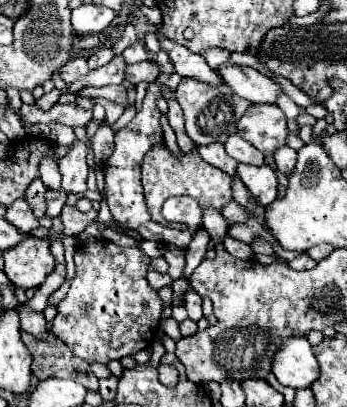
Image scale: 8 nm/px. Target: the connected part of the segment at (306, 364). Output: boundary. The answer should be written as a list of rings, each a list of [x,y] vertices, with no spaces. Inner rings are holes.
[[[293,336],[293,340],[285,340],[273,356],[271,372],[283,386],[295,390],[309,388],[319,374],[319,364],[311,350],[309,340],[303,336]]]

